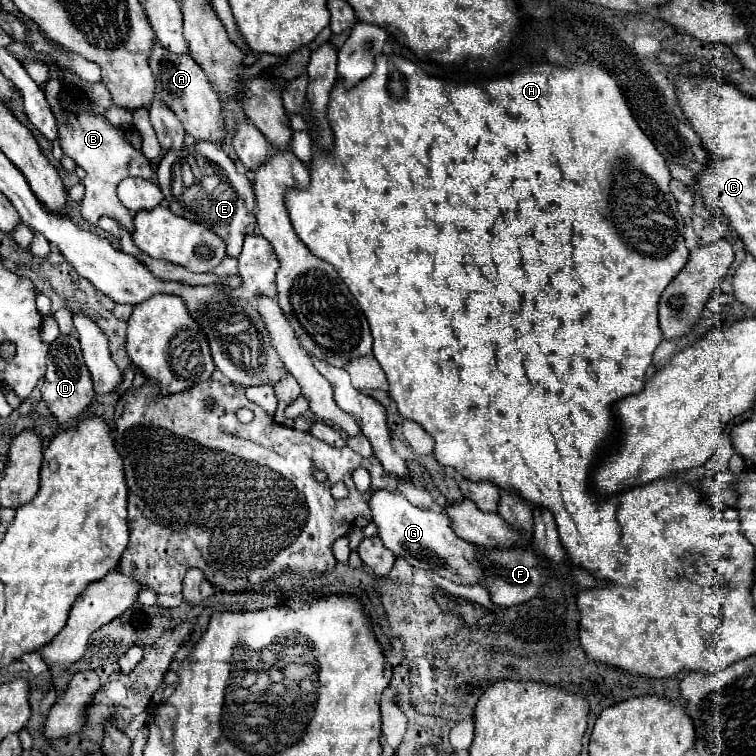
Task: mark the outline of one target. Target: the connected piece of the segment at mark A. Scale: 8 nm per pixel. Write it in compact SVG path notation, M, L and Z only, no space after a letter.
M155 45L149 65L155 75L157 97L177 115L177 119L183 123L185 133L191 135L195 141L223 143L227 137L227 131L225 131L221 101L217 99L217 93L213 91L207 75L191 59L191 55L175 55L165 51L161 45Z

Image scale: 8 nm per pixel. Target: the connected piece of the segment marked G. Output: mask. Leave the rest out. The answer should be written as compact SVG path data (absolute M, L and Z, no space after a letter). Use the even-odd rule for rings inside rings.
M387 489L371 493L369 509L383 545L391 549L397 557L403 557L409 565L421 569L433 569L441 577L461 585L473 585L483 581L483 569L477 561L477 547L473 543L459 539L453 533L451 521L445 513L423 511L411 505L401 491L387 491ZM433 557L437 561L433 561Z

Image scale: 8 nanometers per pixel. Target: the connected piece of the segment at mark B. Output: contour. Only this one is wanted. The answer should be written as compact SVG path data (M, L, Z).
M63 85L59 91L59 107L67 115L67 123L59 125L59 141L65 155L69 155L79 167L85 169L83 185L85 185L85 197L81 203L81 215L89 225L97 225L101 217L115 219L123 229L133 233L133 215L129 209L121 205L117 199L117 185L125 177L141 177L141 179L153 179L153 167L151 161L137 149L133 149L125 137L123 131L109 125L103 115L91 113L91 103L87 101L87 95L77 89Z

